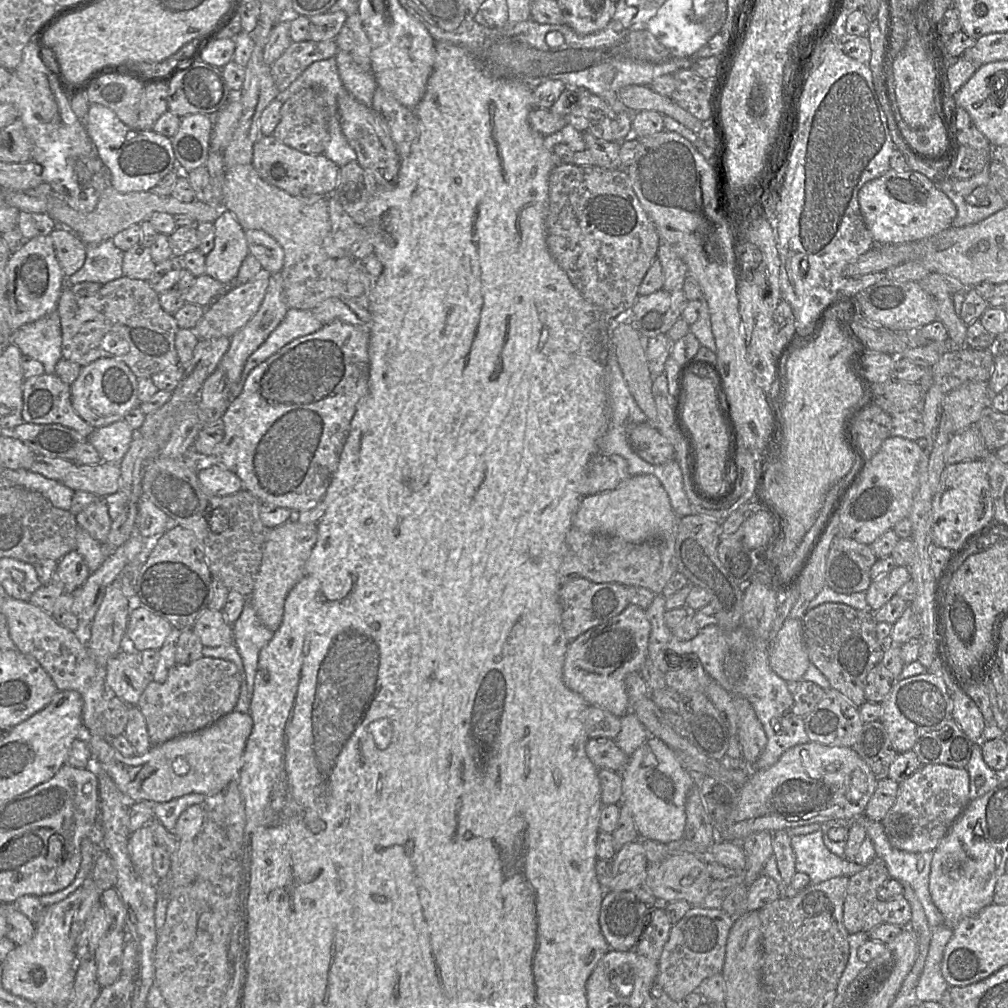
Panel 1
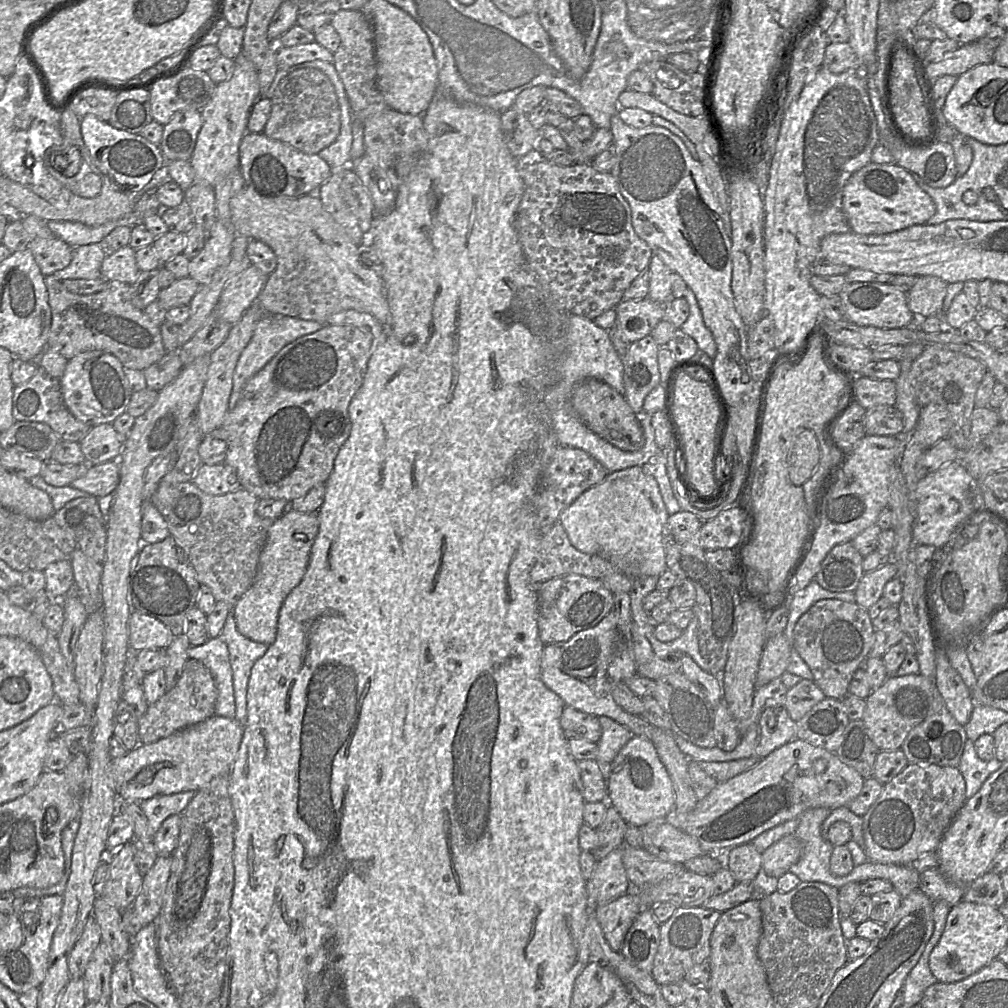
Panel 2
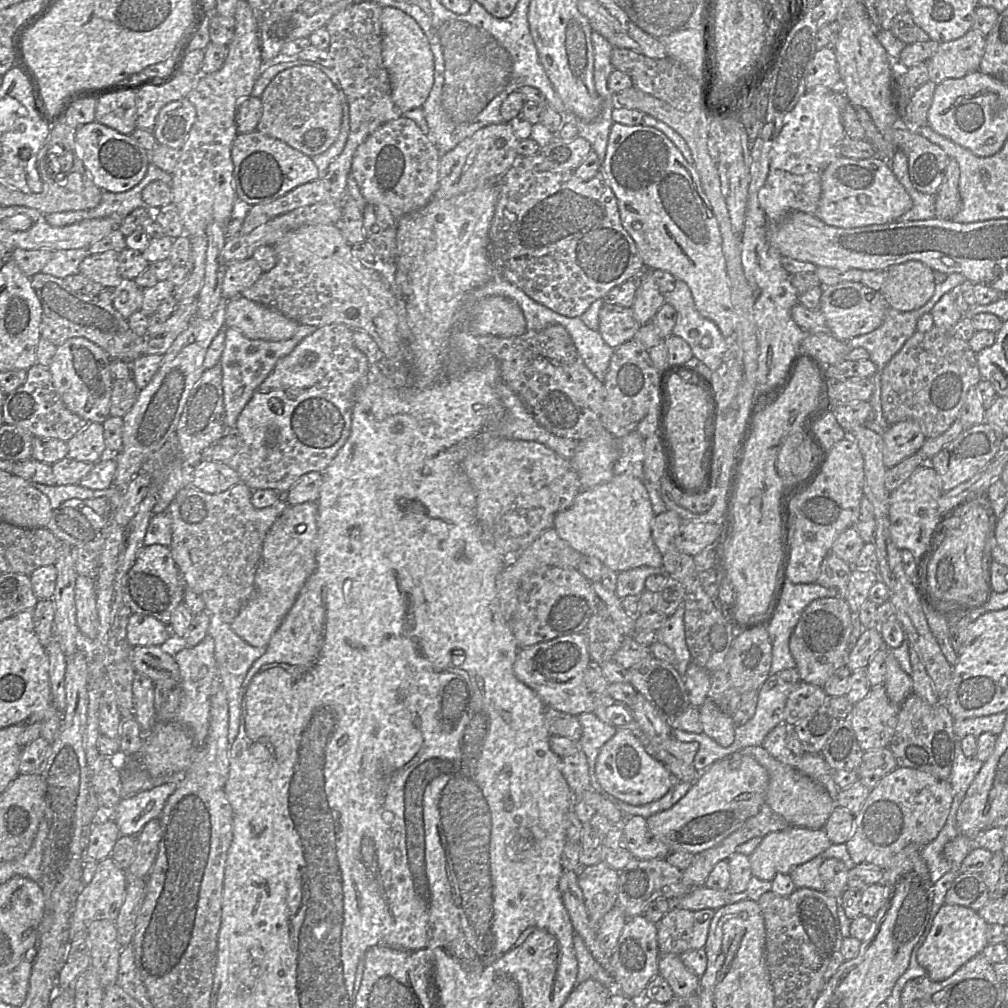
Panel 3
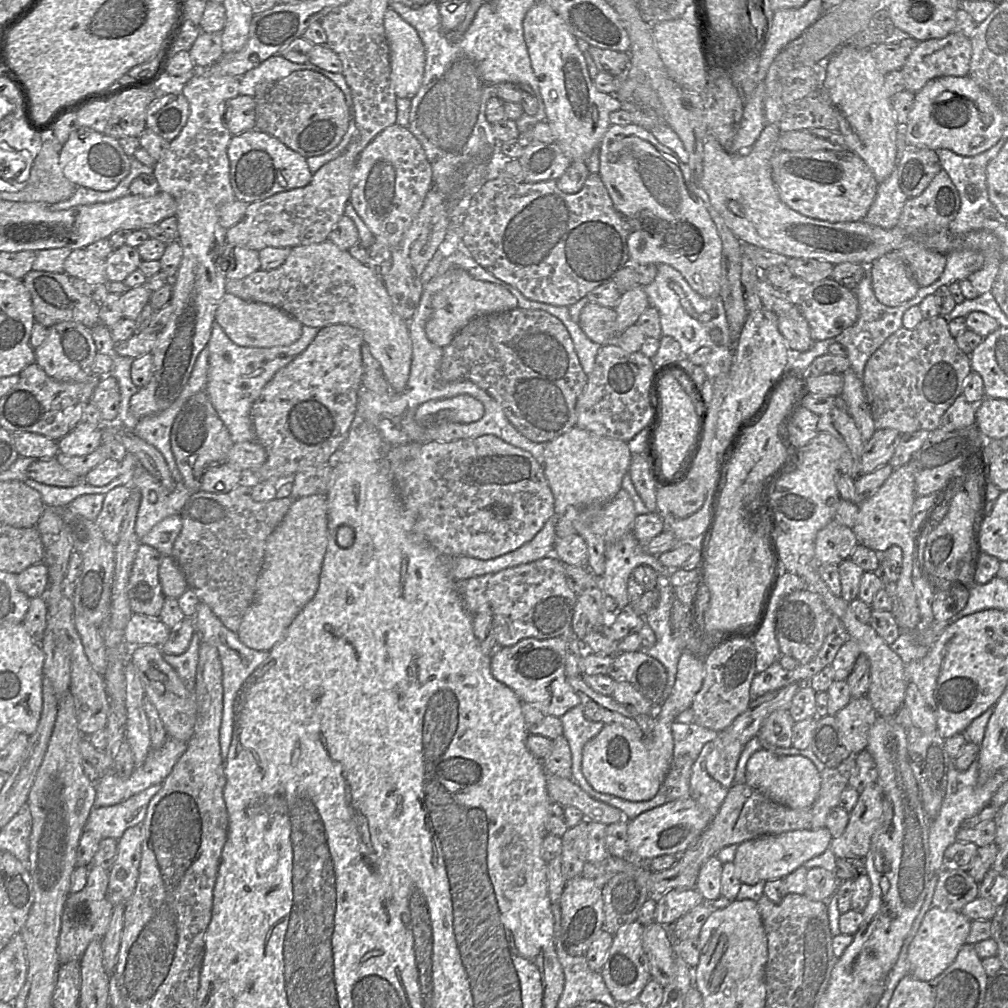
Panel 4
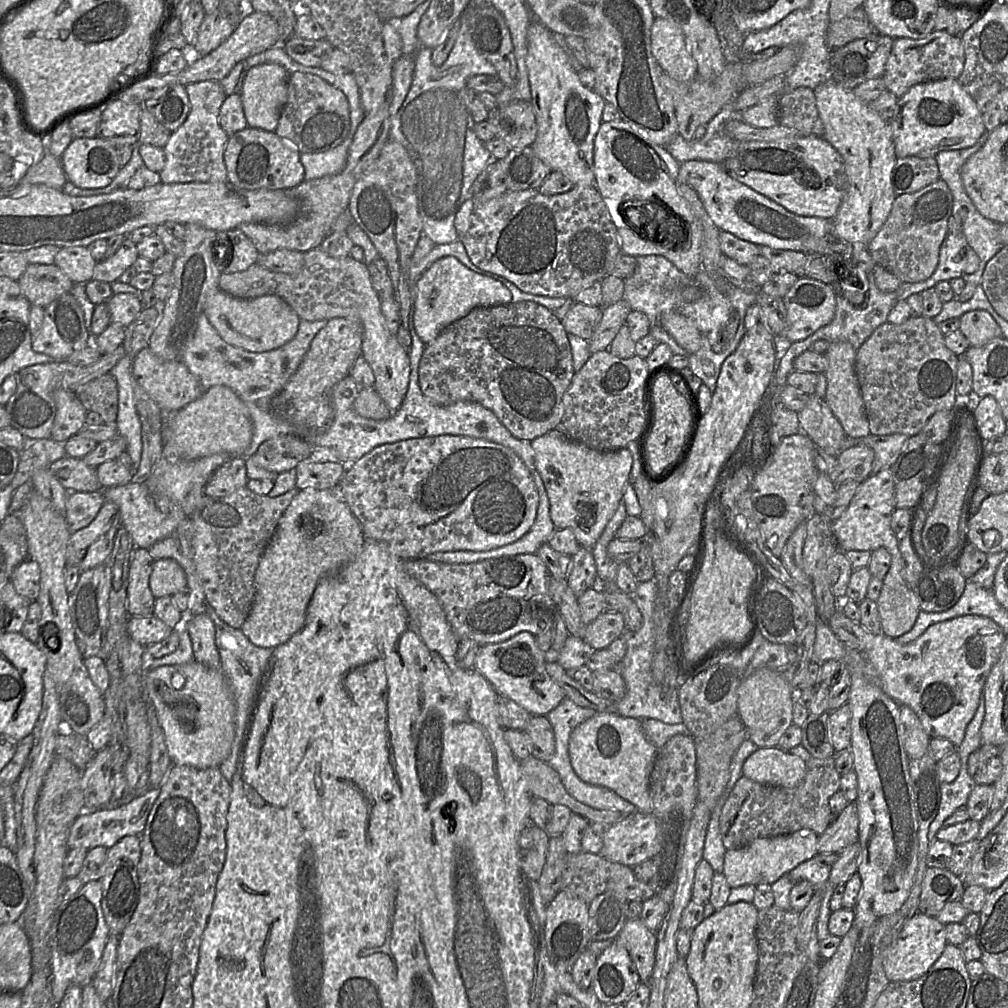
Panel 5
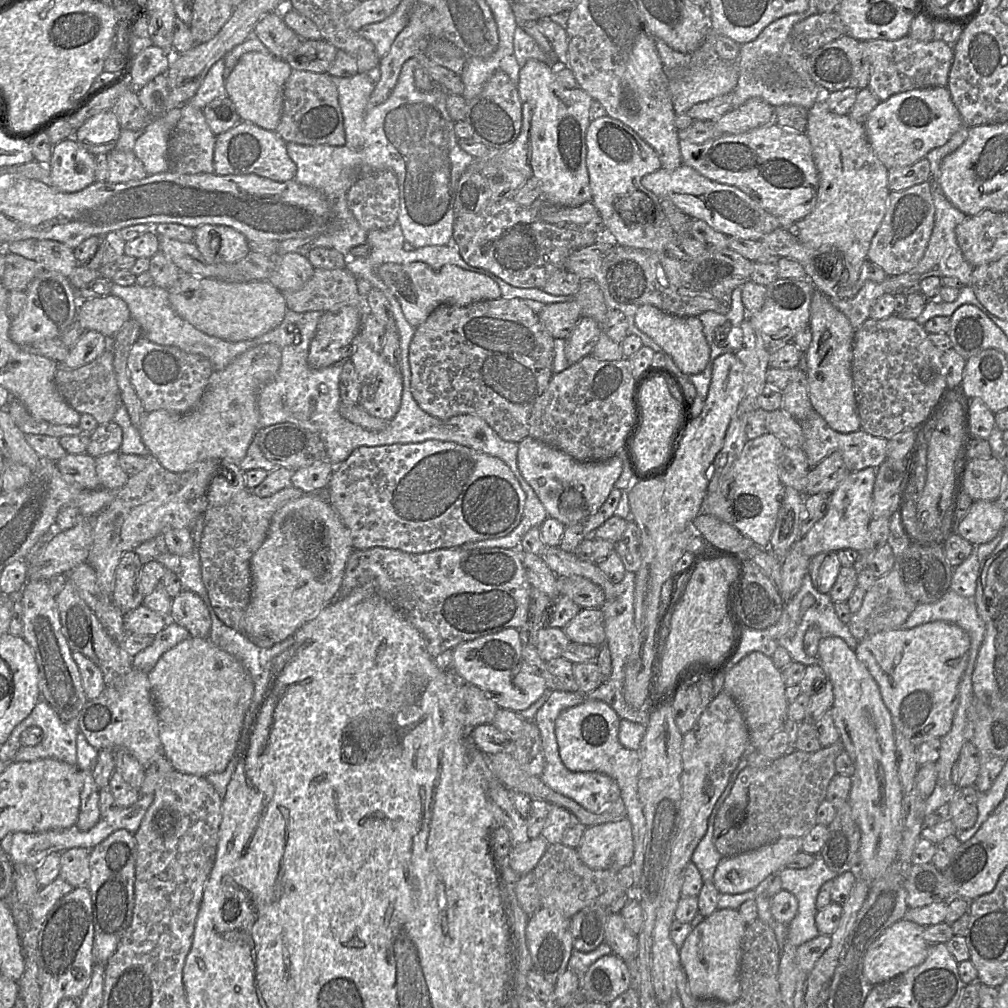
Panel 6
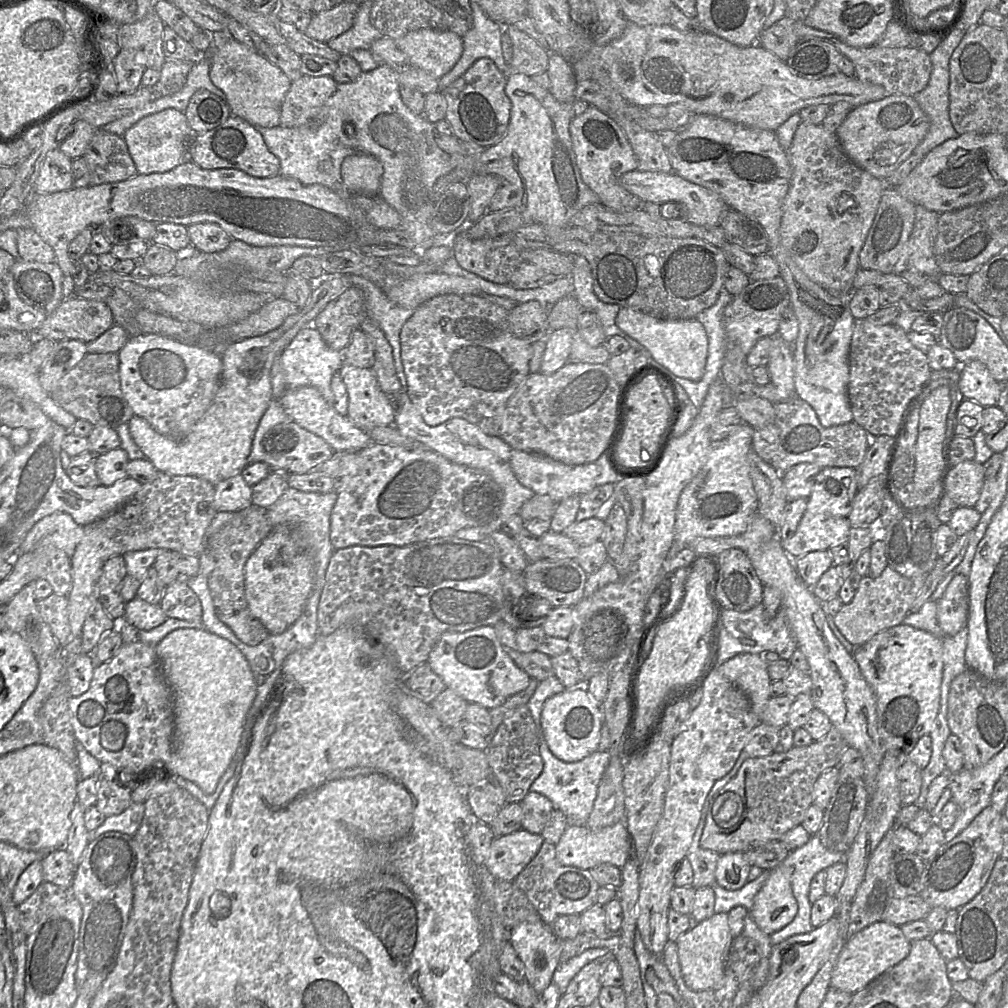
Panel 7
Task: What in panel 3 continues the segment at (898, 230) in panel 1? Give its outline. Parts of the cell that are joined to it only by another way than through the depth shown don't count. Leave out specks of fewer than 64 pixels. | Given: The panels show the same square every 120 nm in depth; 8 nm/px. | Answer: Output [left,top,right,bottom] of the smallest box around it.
[814,157,913,228]

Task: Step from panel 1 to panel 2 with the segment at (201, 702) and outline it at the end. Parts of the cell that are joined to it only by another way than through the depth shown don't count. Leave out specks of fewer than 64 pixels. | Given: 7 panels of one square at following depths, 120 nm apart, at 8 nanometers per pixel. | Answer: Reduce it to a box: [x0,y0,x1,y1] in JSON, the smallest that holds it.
[138,659,218,744]

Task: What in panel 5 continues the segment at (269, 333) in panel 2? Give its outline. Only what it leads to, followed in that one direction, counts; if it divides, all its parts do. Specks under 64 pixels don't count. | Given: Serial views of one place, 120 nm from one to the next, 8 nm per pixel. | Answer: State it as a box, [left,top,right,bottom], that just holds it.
[182,314,327,458]

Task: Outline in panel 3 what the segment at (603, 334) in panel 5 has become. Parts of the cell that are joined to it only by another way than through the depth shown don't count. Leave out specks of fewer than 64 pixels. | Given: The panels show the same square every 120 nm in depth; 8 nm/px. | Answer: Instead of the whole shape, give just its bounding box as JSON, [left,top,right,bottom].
[630,269,664,325]

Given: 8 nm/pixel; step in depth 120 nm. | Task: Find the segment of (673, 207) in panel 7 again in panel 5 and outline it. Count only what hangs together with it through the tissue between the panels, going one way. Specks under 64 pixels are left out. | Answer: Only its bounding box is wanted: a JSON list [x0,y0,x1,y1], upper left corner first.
[677,160,838,255]

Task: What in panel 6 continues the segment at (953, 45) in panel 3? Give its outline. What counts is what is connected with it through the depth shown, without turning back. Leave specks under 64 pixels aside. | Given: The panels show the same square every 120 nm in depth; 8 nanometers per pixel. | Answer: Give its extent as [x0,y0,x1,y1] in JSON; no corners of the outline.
[859,36,954,101]

